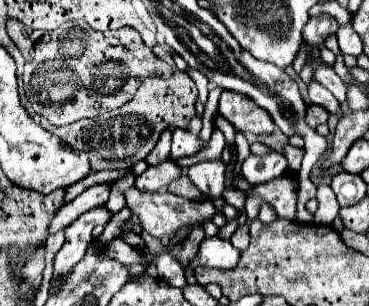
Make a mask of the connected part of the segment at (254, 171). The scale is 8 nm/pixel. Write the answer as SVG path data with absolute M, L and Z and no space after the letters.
M270 152L264 156L248 156L242 164L242 174L250 184L262 184L274 180L288 170L288 160L280 152Z

